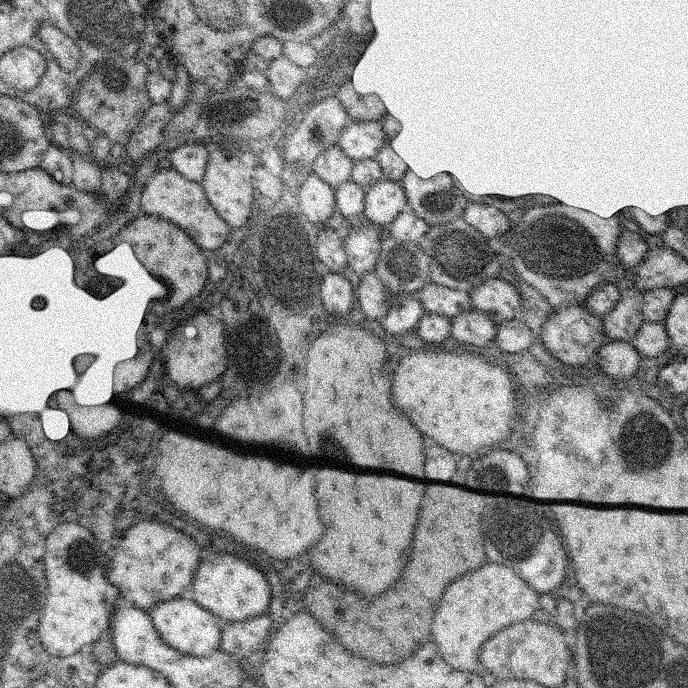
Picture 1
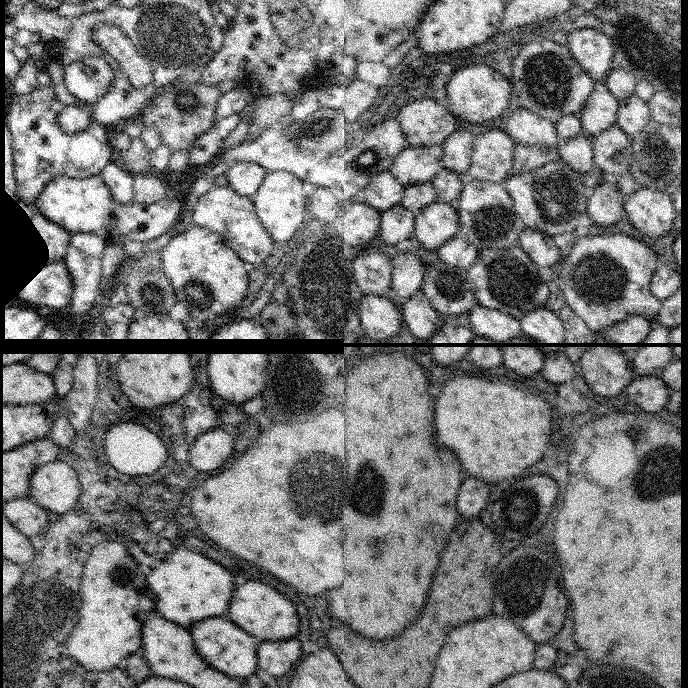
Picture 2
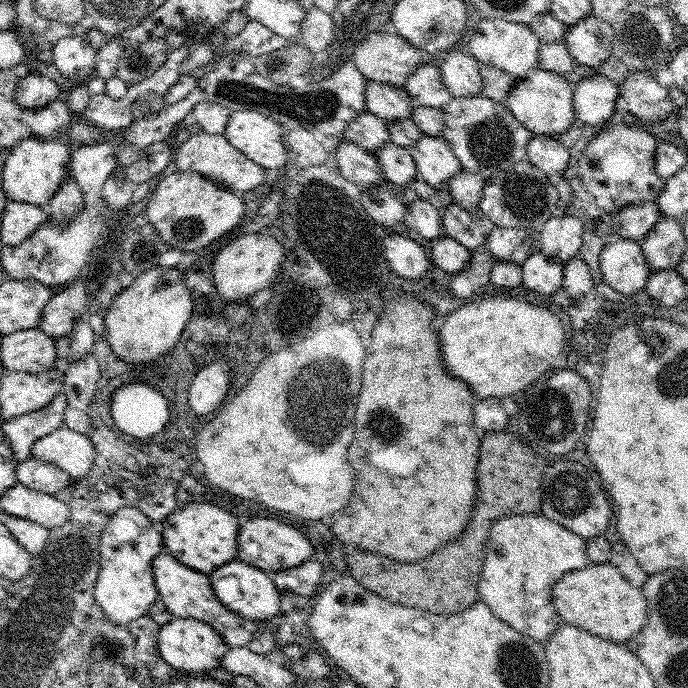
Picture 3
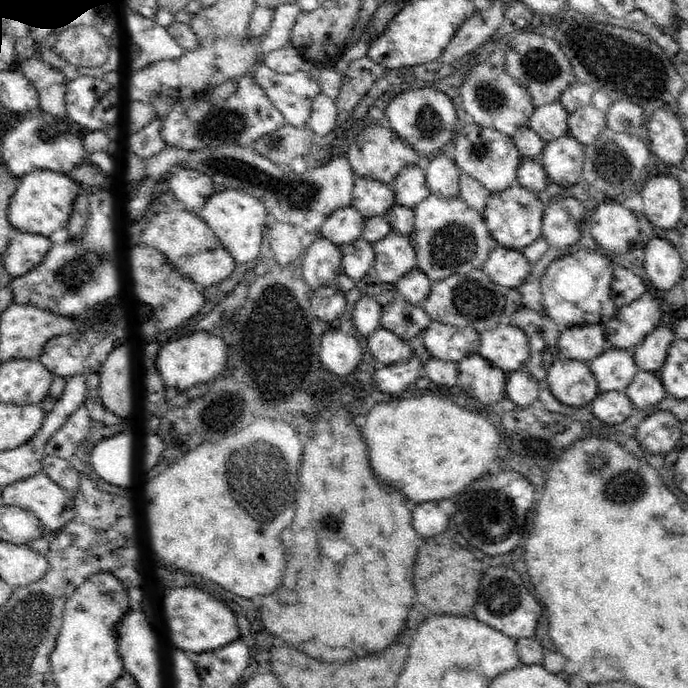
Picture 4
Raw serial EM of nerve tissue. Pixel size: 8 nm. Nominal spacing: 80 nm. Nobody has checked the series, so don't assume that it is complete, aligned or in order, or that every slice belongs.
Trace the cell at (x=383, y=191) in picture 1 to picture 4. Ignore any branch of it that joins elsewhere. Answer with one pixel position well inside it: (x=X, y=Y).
(x=395, y=255)

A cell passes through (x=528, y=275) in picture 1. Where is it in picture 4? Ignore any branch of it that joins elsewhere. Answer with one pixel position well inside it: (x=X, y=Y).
(x=577, y=288)

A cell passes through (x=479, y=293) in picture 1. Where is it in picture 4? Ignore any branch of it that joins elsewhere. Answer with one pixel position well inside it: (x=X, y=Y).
(x=506, y=347)

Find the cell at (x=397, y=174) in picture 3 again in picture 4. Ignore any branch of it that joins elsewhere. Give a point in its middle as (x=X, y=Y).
(x=359, y=257)

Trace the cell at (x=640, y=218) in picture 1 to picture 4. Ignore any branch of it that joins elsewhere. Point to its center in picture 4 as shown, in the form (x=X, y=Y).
(x=664, y=265)

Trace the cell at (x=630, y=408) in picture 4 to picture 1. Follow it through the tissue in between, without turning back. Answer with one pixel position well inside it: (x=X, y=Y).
(x=620, y=360)

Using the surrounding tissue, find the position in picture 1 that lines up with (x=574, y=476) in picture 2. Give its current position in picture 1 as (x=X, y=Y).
(x=546, y=453)

